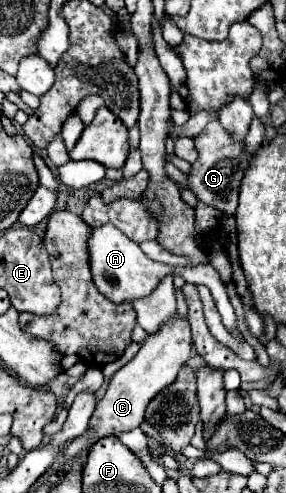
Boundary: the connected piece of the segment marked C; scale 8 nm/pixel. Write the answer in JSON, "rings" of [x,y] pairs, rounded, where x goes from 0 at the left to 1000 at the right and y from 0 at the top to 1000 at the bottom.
{"rings":[[[633,639],[584,651],[563,663],[563,671],[528,675],[493,700],[486,716],[395,761],[367,801],[339,817],[332,838],[304,862],[304,874],[325,878],[325,895],[346,895],[388,882],[423,882],[437,874],[486,866],[500,858],[500,838],[521,813],[535,809],[535,801],[577,789],[577,781],[605,777],[633,740],[654,740],[668,724],[668,704],[675,700],[668,700],[661,651],[647,651]]]}

